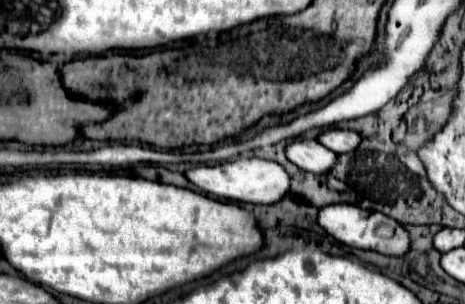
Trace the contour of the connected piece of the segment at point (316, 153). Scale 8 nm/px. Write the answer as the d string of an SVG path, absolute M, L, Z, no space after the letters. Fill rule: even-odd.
M296 140L286 146L286 156L298 168L314 174L330 172L330 168L334 168L334 160L338 160L338 154L330 152L318 140Z

